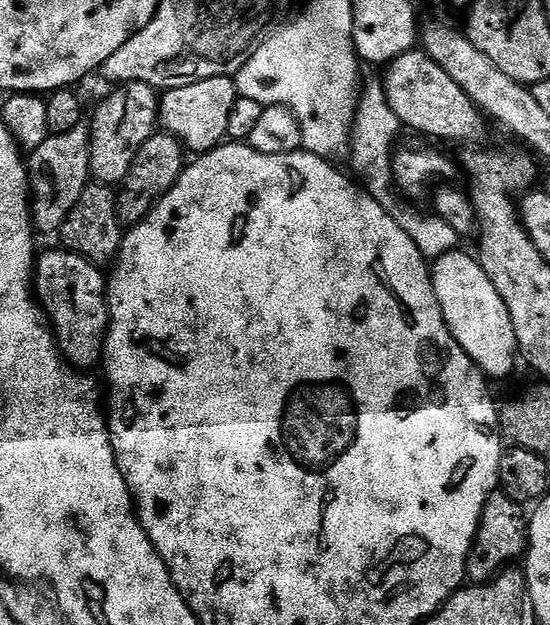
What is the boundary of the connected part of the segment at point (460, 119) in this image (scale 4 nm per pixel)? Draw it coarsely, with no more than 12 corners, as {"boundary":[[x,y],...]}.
{"boundary":[[426,51],[386,64],[404,128],[447,143],[486,133],[483,112]]}

